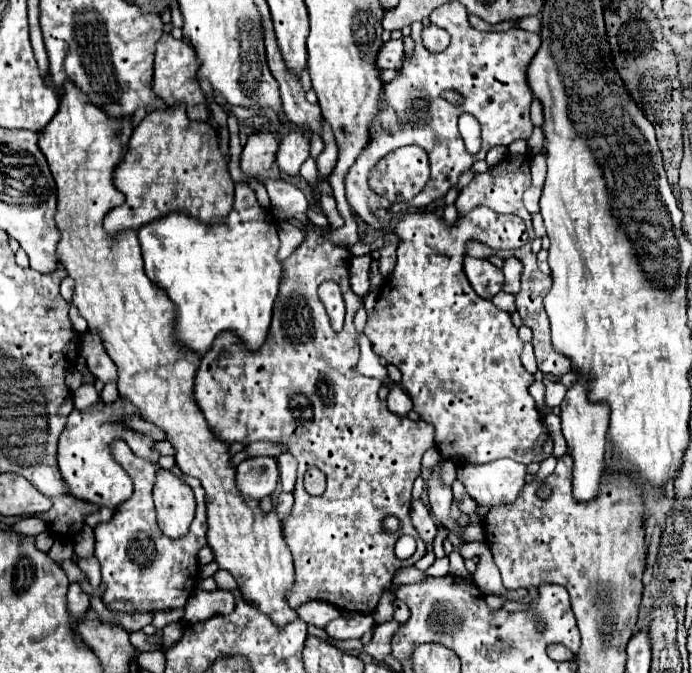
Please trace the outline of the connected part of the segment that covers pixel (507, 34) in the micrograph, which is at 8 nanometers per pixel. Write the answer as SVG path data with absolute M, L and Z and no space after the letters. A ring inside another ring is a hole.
M459 1L449 3L451 13L451 45L441 53L431 53L421 43L421 23L411 25L411 37L415 41L413 55L403 57L399 75L383 85L381 109L373 119L369 129L371 143L357 157L355 165L345 177L347 201L357 211L357 215L373 229L385 229L393 219L395 211L405 211L409 207L423 207L435 199L447 195L451 185L459 181L459 175L467 171L475 161L485 159L487 151L497 145L511 145L517 139L529 139L533 125L529 121L529 105L533 101L531 89L527 85L527 65L537 53L541 39L537 33L523 29L509 31L477 31L467 19L467 11ZM443 91L457 91L463 97L461 105L453 105L443 97ZM461 113L471 113L477 117L483 129L483 147L477 155L471 155L457 131L457 119ZM403 145L419 145L427 151L431 159L431 177L421 193L411 201L391 203L385 197L375 195L369 189L369 171L373 165Z

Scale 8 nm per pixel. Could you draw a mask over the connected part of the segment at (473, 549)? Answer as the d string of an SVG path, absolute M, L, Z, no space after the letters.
M467 543L467 545L461 545L459 547L459 553L463 557L479 557L478 568L472 577L485 595L495 593L495 595L512 601L519 601L528 595L528 590L524 588L518 590L505 589L501 575L499 575L499 569L493 563L492 553L485 543Z

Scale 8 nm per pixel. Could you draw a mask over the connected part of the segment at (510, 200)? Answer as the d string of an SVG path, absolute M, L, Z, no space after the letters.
M507 155L501 163L497 163L495 167L491 167L487 173L479 173L475 175L475 179L461 189L455 205L459 215L467 215L471 209L479 207L479 205L487 205L489 209L497 211L497 213L515 213L519 215L529 231L529 237L535 239L533 233L533 225L531 225L531 213L523 207L523 193L525 189L531 187L531 173L529 173L529 157L527 155Z

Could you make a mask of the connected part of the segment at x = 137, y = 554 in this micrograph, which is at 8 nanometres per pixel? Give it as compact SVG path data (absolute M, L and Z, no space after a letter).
M115 441L115 459L127 469L129 477L133 479L133 495L115 509L111 521L99 523L95 527L95 557L101 563L103 581L107 583L105 603L127 599L131 601L137 611L165 611L185 607L187 599L193 595L195 581L199 577L199 563L197 553L201 547L207 545L207 521L205 521L205 491L201 483L193 477L185 477L181 469L175 465L171 471L177 477L183 477L187 485L193 489L197 499L197 513L191 529L181 539L163 537L153 505L153 485L159 467L149 459L139 459L131 453L125 441Z

